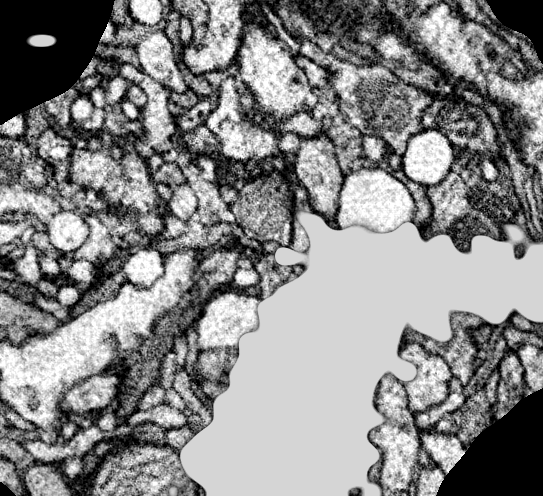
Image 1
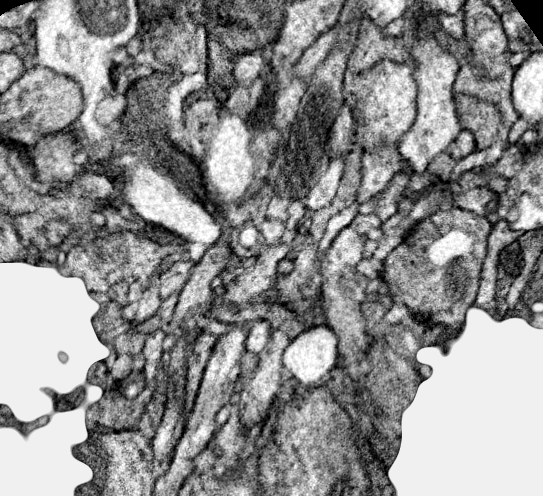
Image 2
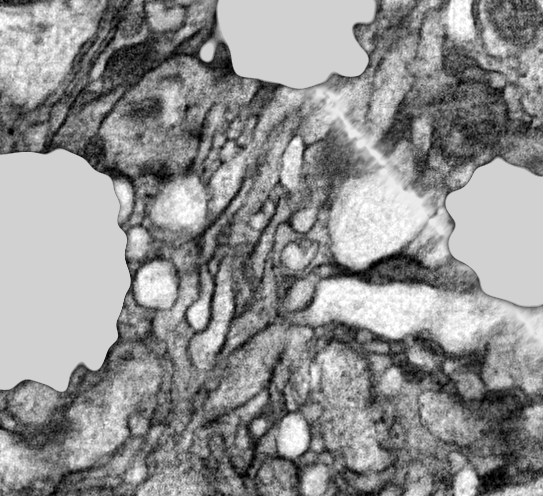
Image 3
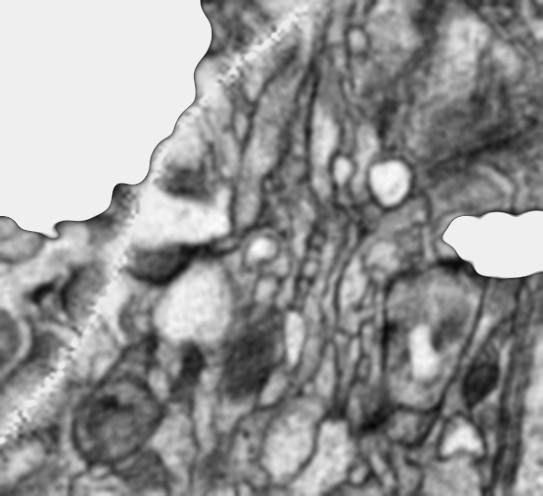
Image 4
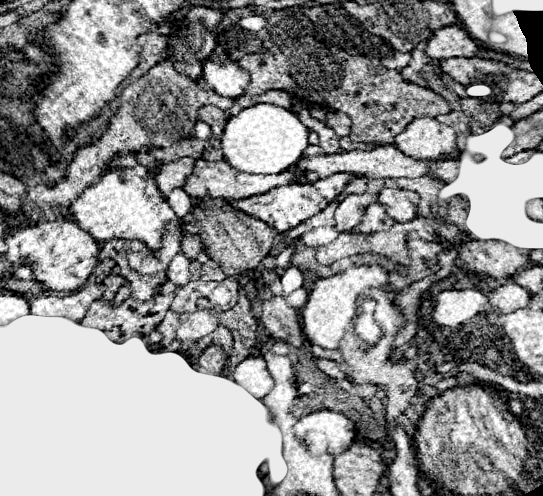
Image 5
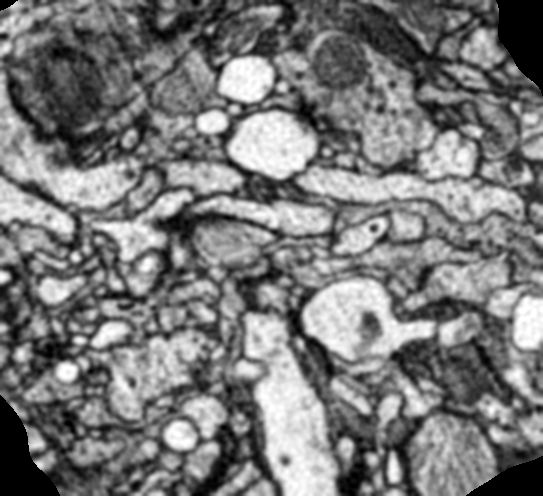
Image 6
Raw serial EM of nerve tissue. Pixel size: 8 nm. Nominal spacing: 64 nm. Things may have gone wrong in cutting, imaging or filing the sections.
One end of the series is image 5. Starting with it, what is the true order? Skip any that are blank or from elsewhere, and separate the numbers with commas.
5, 1, 6, 3, 4, 2

